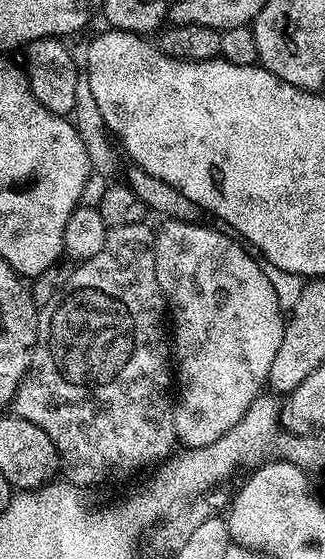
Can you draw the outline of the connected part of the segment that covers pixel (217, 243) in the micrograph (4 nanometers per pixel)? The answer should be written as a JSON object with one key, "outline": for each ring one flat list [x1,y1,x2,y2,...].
{"outline":[[168,219,160,224,162,224,161,227,155,228,156,272,158,273,158,285,170,308,170,323,174,328,174,379,178,384,178,398,174,403,176,437,188,449,214,445,214,441,218,441,223,435,230,433,230,429,234,429,234,425,238,425,238,421,242,421,242,417,250,409,250,405,265,390,270,364,274,362,274,357,278,354,278,345,282,345,286,315,280,308,279,297,274,293,274,286,270,283,270,278,262,273,258,263,244,251,239,242,224,235,216,227,203,227,204,223,200,221,187,223,185,220]]}

